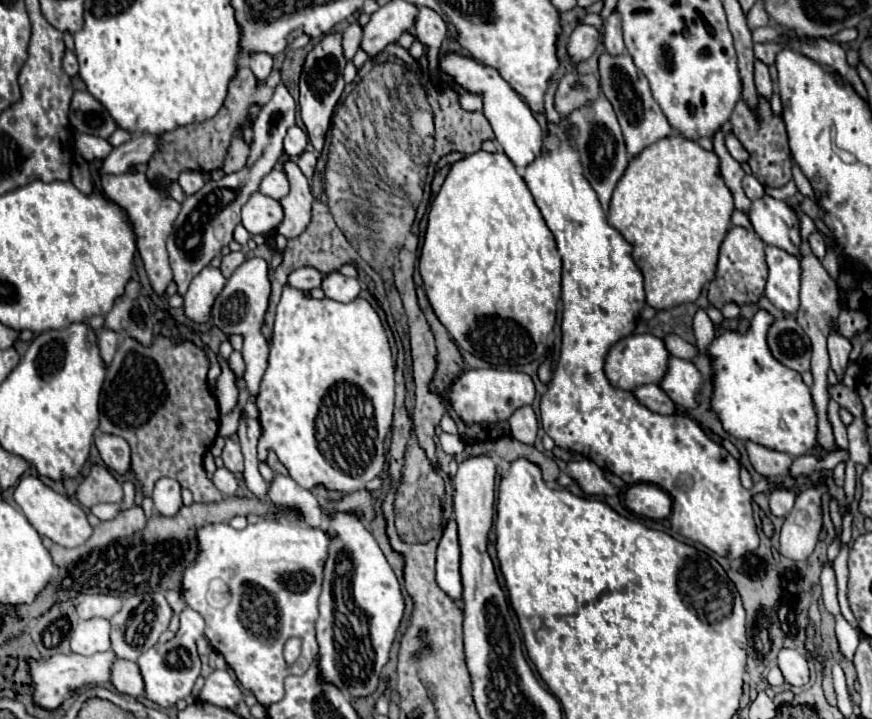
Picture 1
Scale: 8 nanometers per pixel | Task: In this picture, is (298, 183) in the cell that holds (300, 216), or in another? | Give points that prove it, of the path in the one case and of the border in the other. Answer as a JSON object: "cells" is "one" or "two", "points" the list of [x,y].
{"cells":"one","points":[[300,200]]}

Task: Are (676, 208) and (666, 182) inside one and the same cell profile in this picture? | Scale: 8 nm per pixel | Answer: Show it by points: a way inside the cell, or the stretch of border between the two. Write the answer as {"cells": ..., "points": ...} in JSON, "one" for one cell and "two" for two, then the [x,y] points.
{"cells":"one","points":[[659,209]]}

